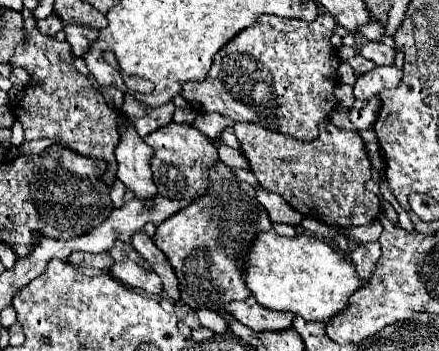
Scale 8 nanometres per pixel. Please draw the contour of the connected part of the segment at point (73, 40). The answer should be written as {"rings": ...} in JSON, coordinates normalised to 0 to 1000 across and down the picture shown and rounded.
{"rings":[[[153,71],[148,94],[171,162],[189,162],[189,151],[198,151],[198,140],[207,134],[207,117],[221,117],[226,105],[226,88],[198,83],[194,71]]]}

